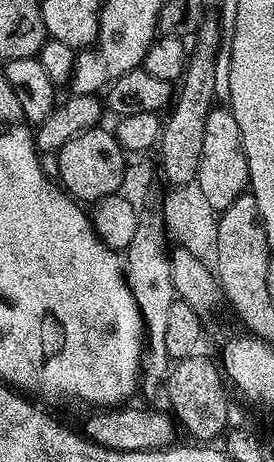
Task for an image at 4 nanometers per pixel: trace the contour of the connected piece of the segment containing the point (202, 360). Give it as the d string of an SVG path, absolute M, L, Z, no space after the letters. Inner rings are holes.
M205 354L189 356L183 360L177 361L171 367L169 376L164 383L164 395L170 399L168 405L169 411L176 417L177 423L186 427L187 437L193 438L198 442L214 442L218 435L221 437L227 431L226 423L230 420L230 396L226 393L228 389L227 381L224 379L224 373L217 363L214 364Z

